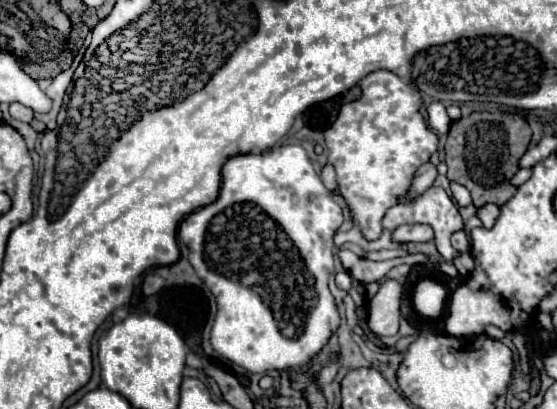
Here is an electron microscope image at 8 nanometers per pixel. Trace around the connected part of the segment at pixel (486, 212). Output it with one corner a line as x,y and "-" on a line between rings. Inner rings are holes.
484,205
478,209
478,217
486,229
492,229
496,219
498,219
498,207
496,205

